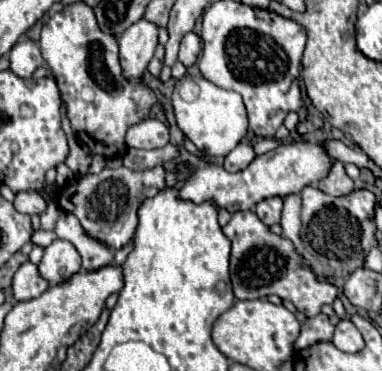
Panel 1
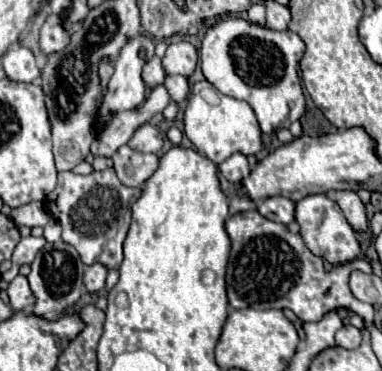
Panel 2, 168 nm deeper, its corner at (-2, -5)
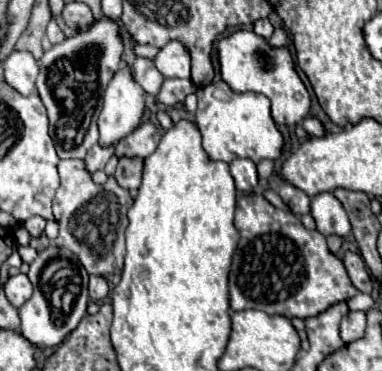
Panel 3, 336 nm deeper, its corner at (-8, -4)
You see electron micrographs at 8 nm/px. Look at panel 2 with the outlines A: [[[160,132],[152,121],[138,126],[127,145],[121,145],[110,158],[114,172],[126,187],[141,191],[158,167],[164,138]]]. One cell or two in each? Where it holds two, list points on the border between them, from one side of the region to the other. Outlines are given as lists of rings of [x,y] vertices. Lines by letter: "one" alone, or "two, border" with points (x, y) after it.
A: two, border (127, 145), (138, 151), (158, 154)

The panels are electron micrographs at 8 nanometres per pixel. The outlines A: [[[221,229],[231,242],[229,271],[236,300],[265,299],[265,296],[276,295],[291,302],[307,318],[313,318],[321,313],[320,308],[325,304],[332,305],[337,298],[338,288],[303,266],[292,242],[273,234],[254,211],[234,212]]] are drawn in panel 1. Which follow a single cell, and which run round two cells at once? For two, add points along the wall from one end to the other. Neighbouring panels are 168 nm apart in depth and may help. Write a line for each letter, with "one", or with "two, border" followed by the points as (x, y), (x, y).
A: one

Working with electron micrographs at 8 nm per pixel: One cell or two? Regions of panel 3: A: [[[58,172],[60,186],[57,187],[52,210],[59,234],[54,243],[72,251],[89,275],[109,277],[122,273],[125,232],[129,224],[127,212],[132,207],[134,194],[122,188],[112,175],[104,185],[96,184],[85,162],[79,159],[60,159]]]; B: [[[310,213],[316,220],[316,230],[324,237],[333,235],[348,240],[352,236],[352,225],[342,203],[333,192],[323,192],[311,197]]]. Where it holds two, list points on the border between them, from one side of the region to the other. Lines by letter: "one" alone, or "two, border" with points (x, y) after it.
A: one
B: one

